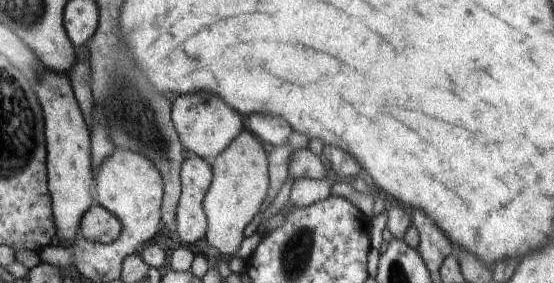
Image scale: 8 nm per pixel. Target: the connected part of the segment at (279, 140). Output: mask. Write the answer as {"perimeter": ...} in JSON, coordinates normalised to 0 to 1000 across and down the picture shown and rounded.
{"perimeter":[[[451,403],[444,424],[455,466],[495,519],[514,516],[529,466],[525,442],[509,413],[484,413],[484,406],[473,413],[469,403]]]}

